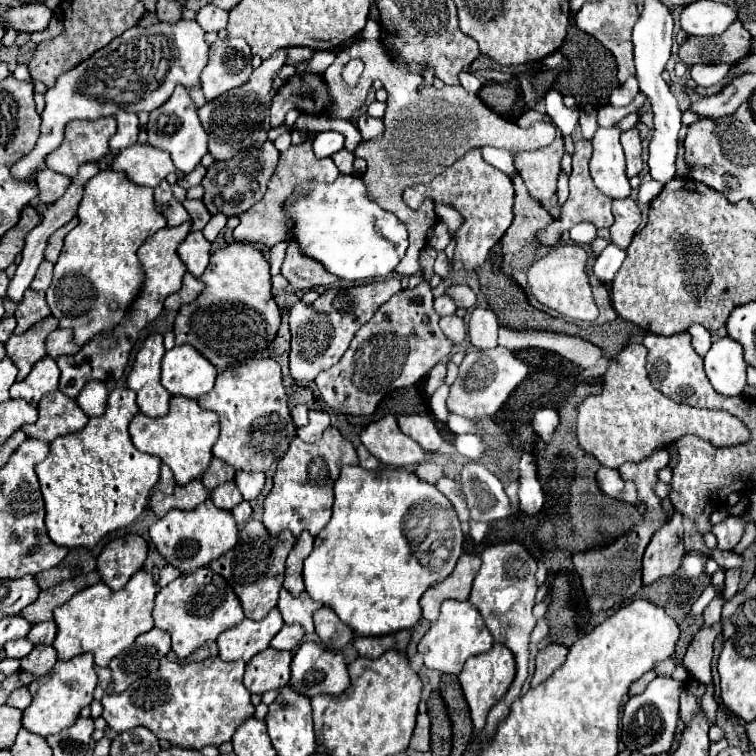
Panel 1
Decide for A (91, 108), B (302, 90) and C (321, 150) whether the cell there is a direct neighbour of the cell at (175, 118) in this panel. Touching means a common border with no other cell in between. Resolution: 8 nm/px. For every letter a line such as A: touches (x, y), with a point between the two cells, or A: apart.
A: touches (169, 97)
B: apart
C: apart

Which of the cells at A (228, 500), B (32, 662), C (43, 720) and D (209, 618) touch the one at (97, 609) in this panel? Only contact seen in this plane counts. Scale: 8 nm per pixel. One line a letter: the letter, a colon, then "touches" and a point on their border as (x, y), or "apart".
A: apart
B: touches (56, 652)
C: touches (81, 654)
D: touches (153, 607)

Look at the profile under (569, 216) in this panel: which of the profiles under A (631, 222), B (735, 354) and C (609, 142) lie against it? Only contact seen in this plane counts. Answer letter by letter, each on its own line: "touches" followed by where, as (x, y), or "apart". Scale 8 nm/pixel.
A: touches (612, 215)
B: apart
C: touches (591, 175)

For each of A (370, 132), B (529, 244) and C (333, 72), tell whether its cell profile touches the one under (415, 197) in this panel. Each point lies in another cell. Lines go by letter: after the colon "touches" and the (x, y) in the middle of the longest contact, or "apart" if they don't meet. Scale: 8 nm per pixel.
A: apart
B: touches (512, 209)
C: touches (431, 180)

